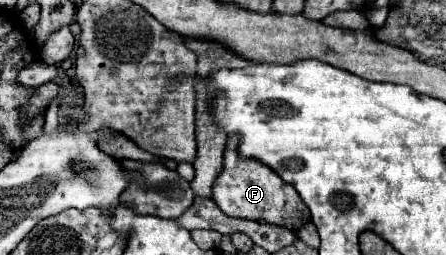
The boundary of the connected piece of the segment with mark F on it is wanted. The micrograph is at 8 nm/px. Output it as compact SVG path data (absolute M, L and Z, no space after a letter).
M231 135L227 141L223 169L213 183L211 199L229 217L265 221L293 231L311 221L307 205L289 183L285 183L275 171L271 171L265 163L259 163L257 159L239 159L239 135Z

